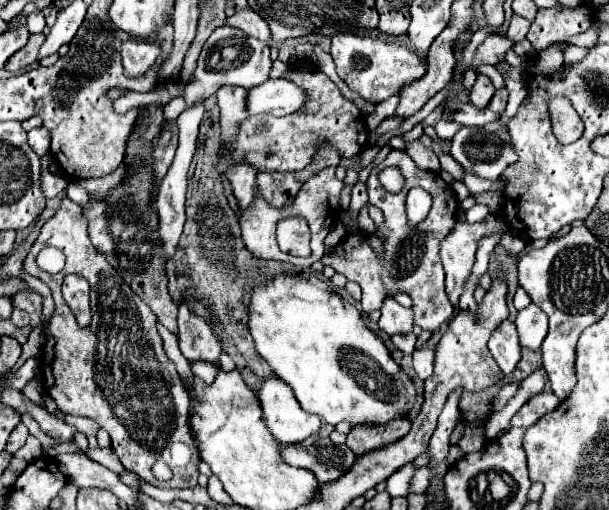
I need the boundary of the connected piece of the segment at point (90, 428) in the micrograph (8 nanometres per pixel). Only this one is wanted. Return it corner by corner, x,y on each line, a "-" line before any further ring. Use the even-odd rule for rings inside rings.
64,414
64,420
66,420
68,424
72,424
72,426
76,426
76,428
78,428
78,432
84,432
84,434
88,436
88,440
96,438
96,430
98,430
96,422
88,420
88,418
76,418
76,416
66,416
66,414

